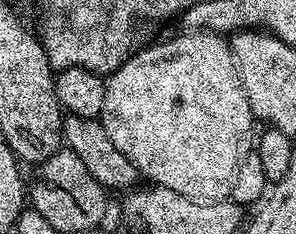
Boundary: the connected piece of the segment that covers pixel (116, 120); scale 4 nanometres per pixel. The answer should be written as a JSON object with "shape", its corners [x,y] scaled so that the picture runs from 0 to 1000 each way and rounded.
{"shape":[[[723,137],[611,141],[476,222],[449,218],[372,312],[358,342],[358,436],[345,436],[331,509],[372,607],[453,692],[490,774],[645,855],[764,855],[784,833],[791,744],[804,744],[818,675],[858,632],[845,436],[831,385],[818,385],[774,175]]]}

